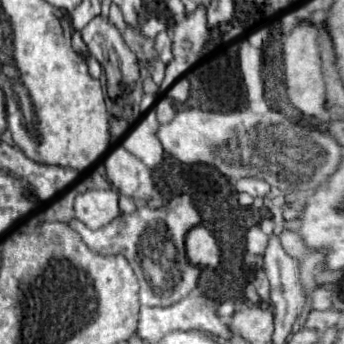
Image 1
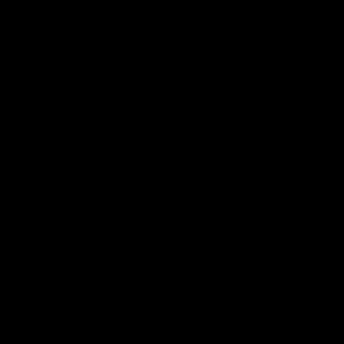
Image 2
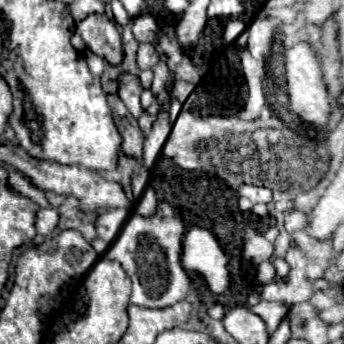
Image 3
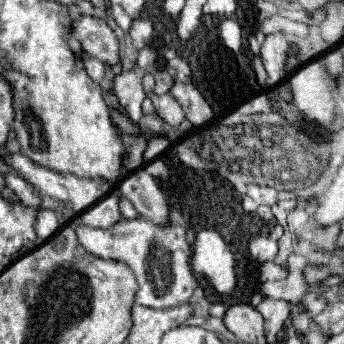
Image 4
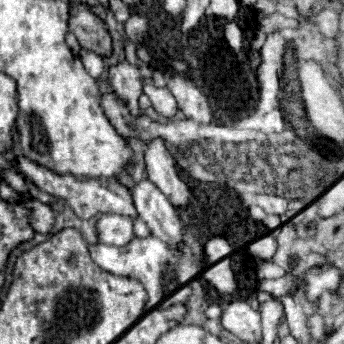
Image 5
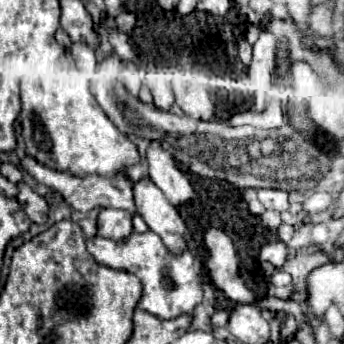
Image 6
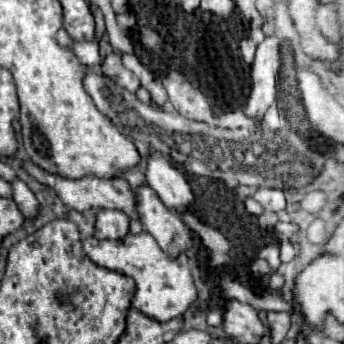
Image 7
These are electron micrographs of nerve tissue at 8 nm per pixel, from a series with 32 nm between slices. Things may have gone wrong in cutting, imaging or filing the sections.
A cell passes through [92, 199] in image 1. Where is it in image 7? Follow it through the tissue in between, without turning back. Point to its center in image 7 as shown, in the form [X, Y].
[111, 225]

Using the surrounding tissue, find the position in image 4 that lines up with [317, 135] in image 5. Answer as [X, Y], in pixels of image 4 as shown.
[305, 119]

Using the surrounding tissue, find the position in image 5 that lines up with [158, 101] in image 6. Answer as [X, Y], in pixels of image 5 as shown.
[158, 106]

